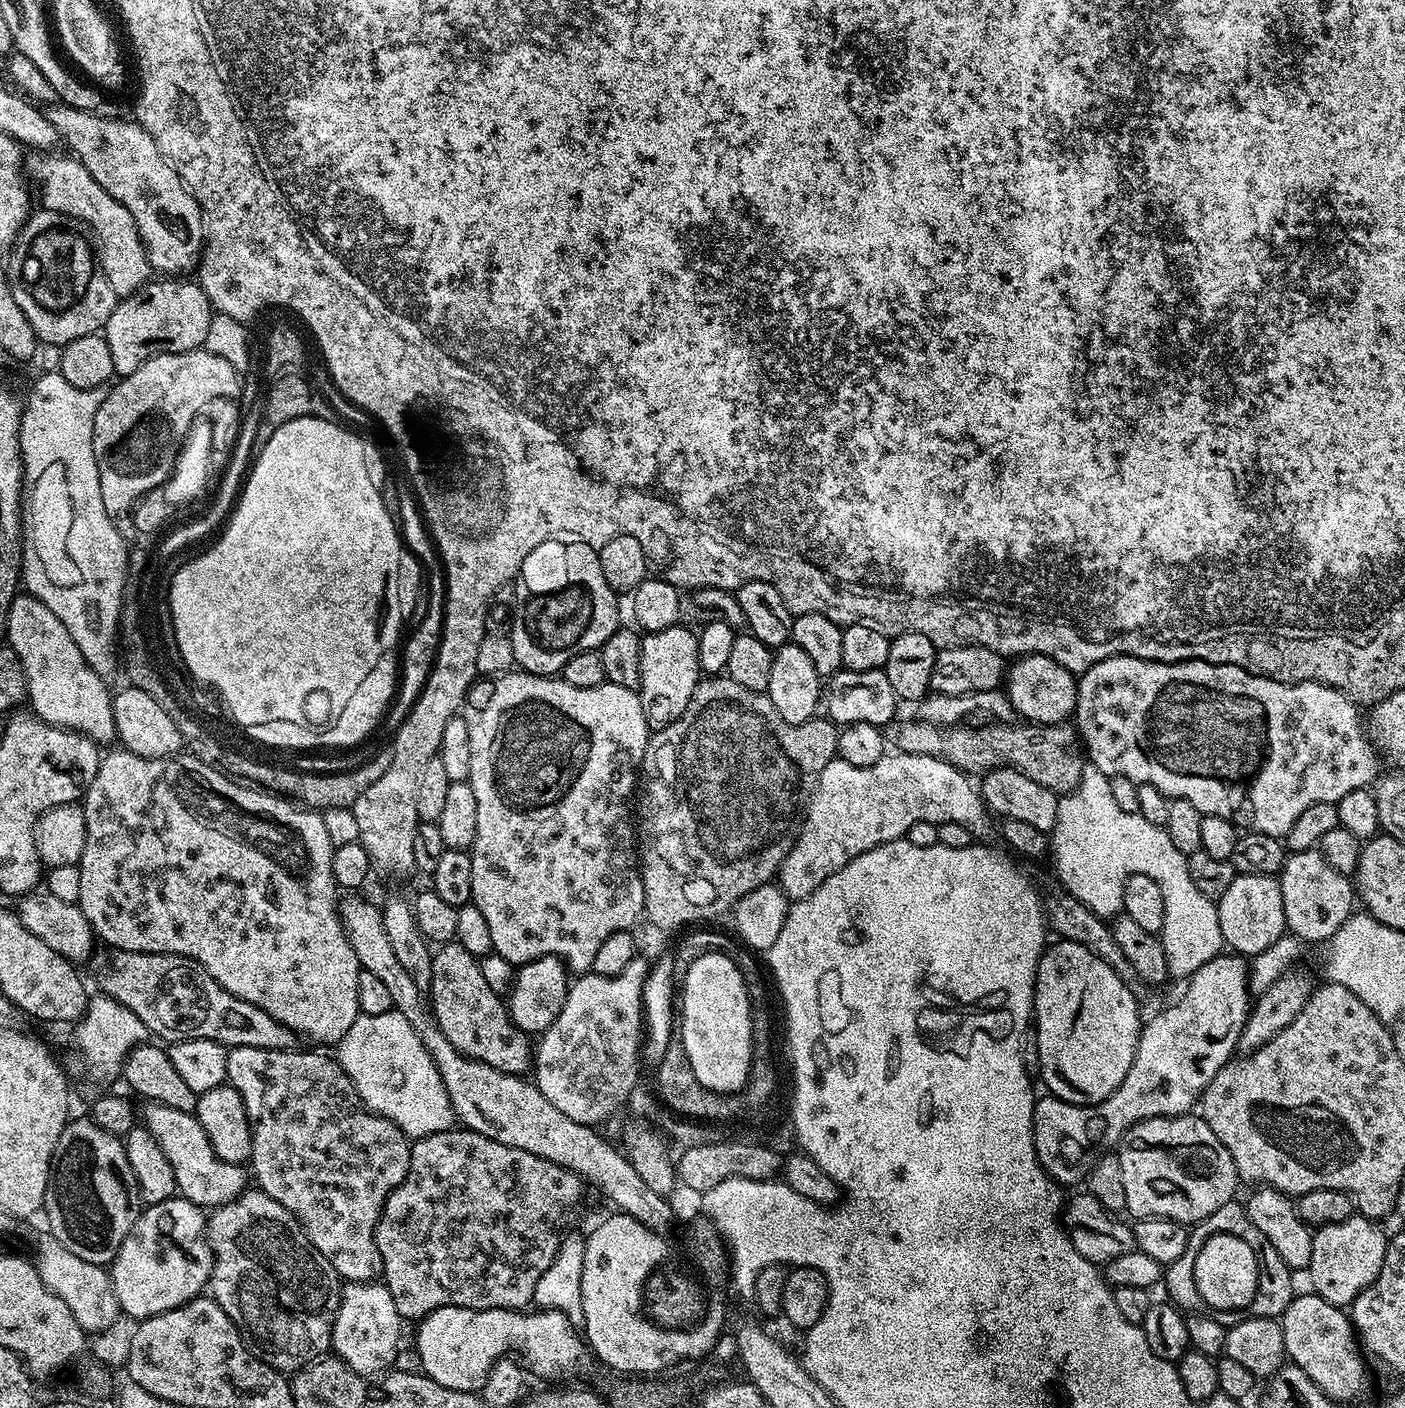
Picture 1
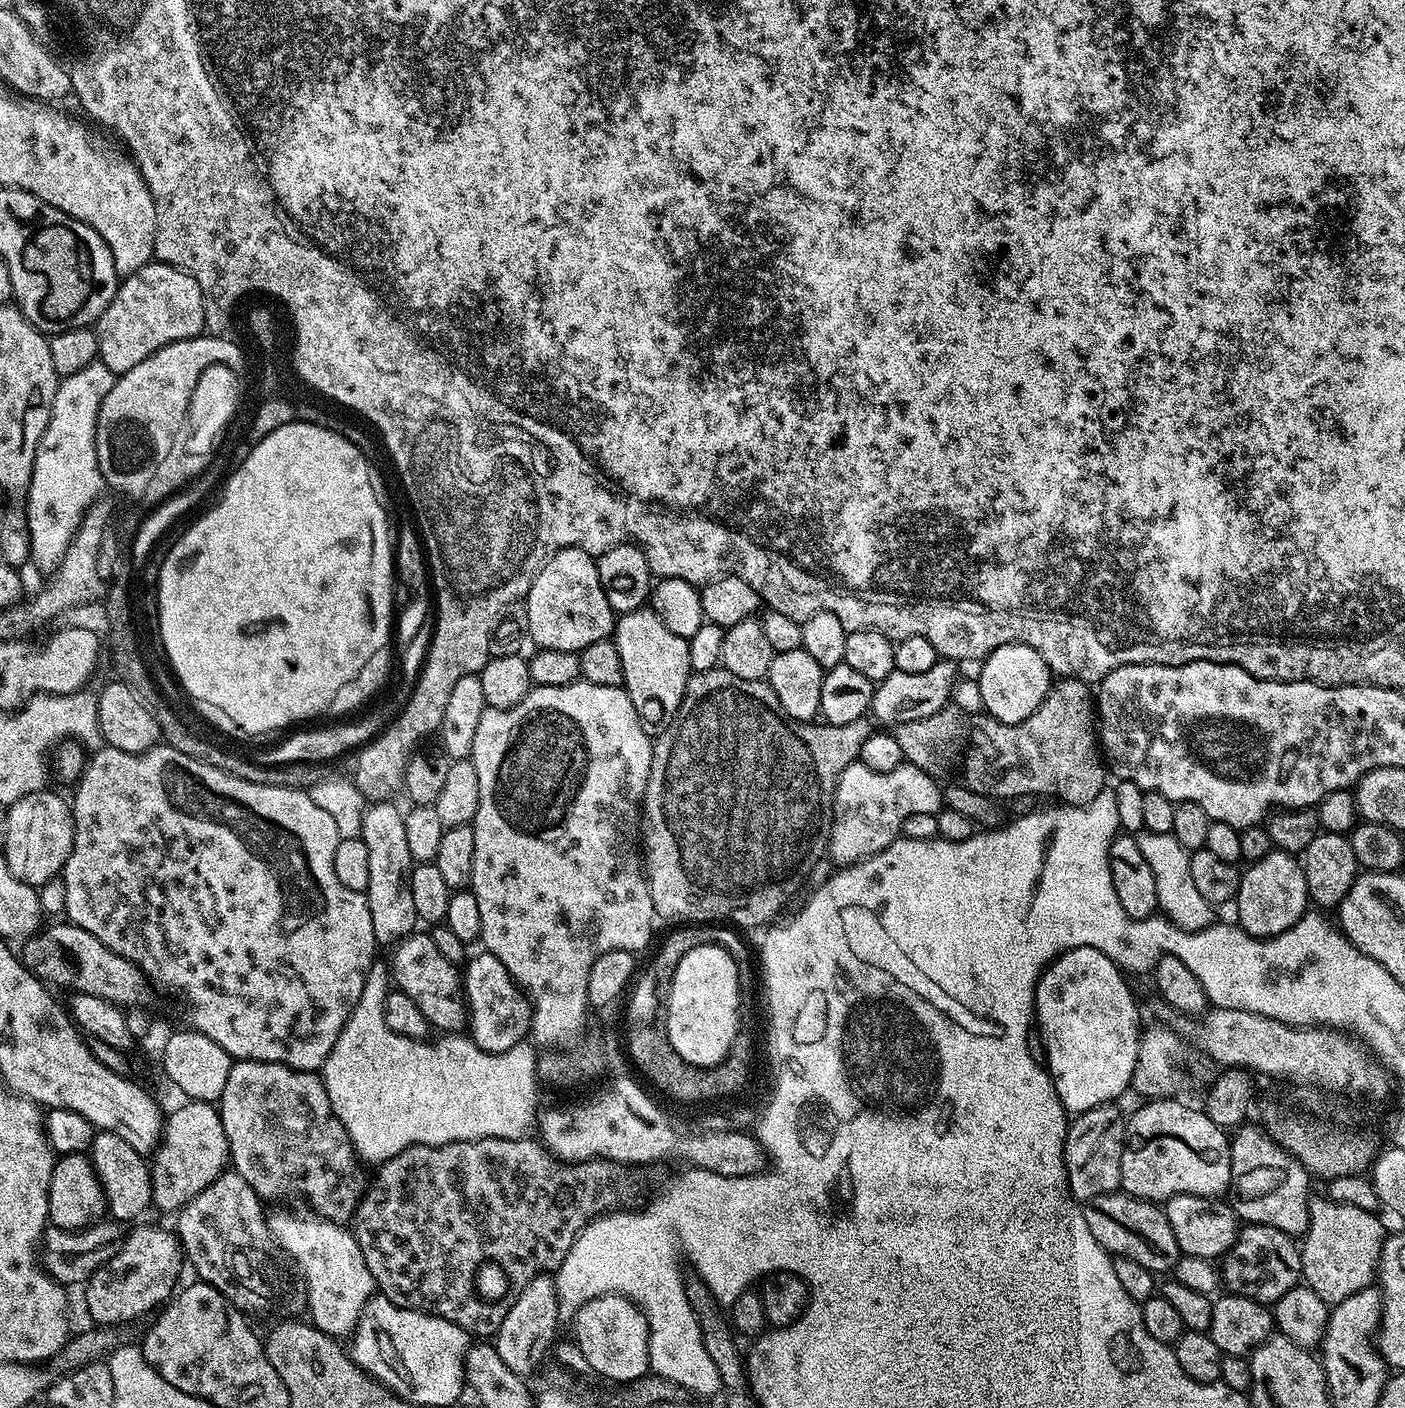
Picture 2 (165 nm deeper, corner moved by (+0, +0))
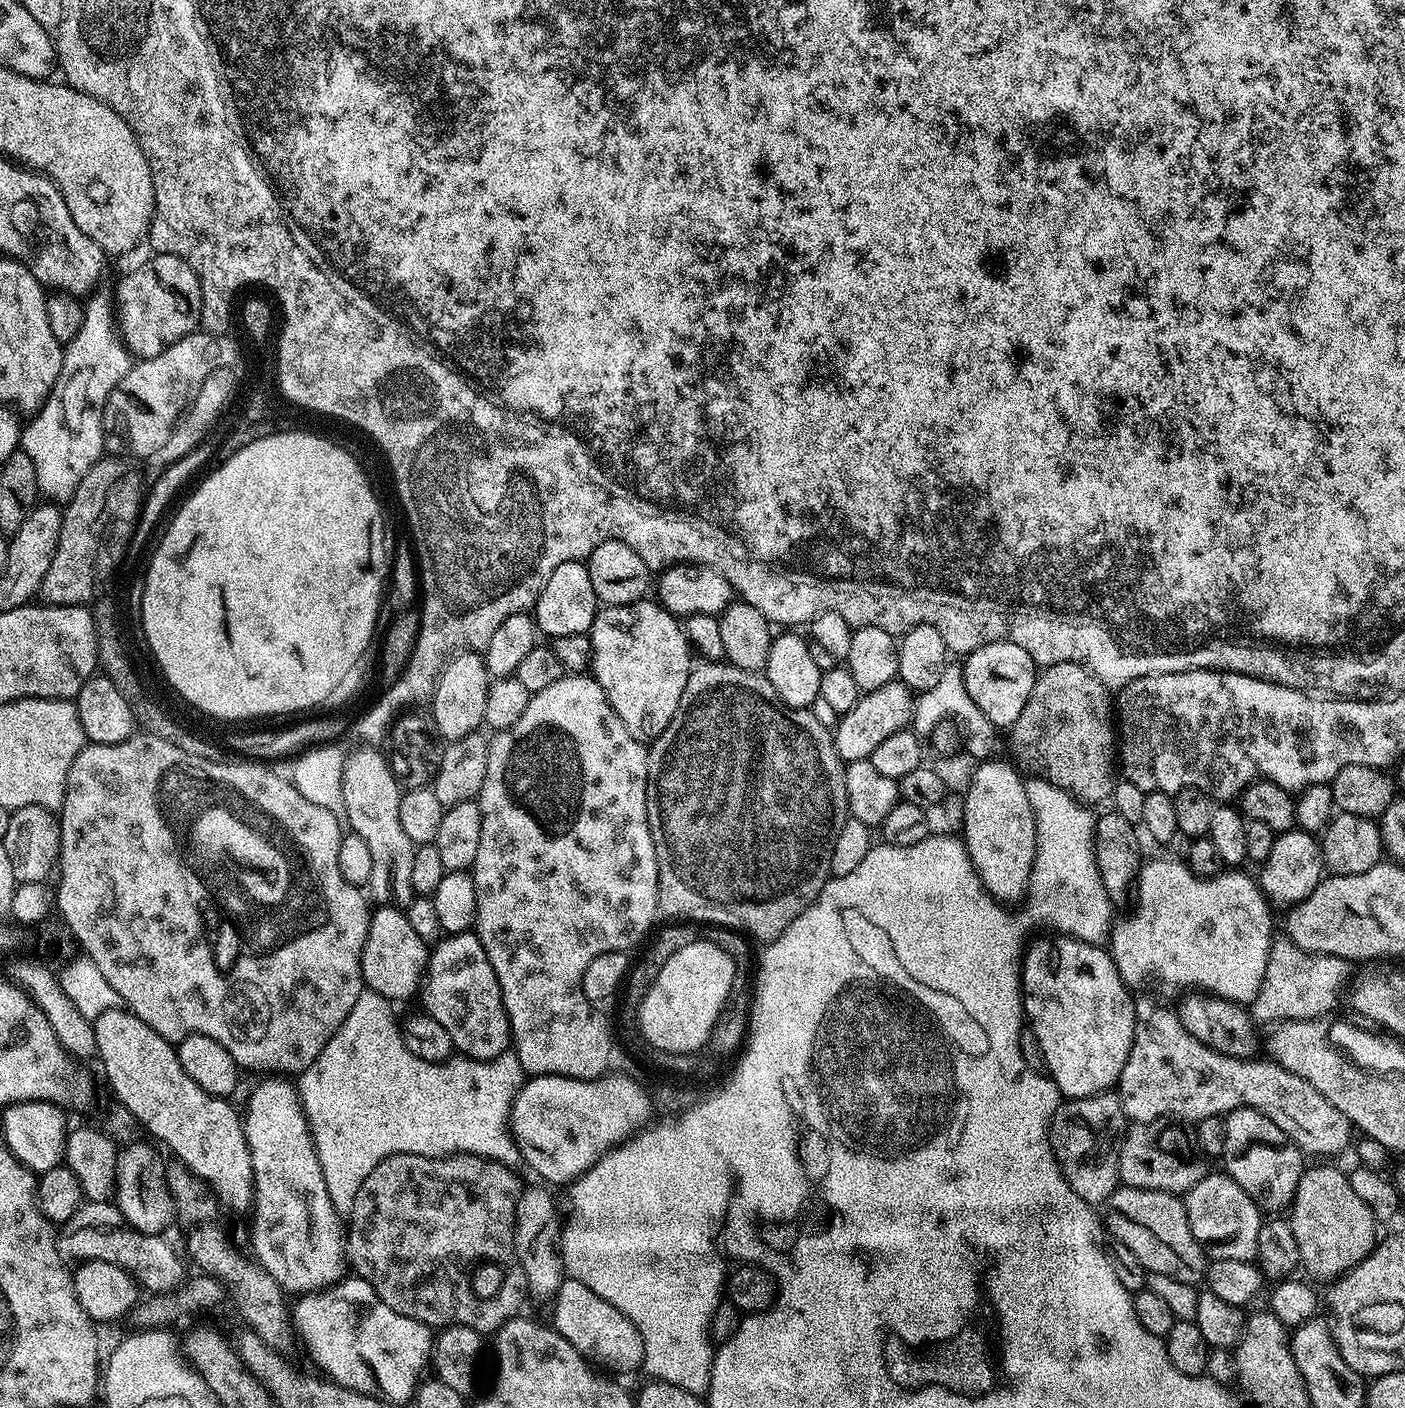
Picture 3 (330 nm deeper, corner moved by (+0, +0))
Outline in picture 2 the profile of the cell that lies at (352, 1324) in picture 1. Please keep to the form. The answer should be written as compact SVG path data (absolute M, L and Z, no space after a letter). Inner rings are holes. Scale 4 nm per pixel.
M280 1206L277 1212L267 1213L268 1229L281 1253L289 1261L300 1263L299 1271L306 1285L307 1315L312 1315L309 1316L311 1323L326 1335L351 1337L366 1302L377 1291L370 1270L366 1270L366 1258L362 1258L356 1237L344 1224L336 1224L307 1206L288 1207L292 1206Z

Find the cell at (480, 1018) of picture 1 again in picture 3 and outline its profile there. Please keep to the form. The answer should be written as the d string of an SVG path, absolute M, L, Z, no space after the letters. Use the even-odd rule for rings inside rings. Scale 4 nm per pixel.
M380 906L377 912L375 909L368 917L368 937L364 943L362 958L360 959L365 989L382 994L393 1002L408 1000L411 996L413 999L421 987L424 978L424 969L428 966L429 955L429 945L425 944L422 938L418 938L418 933L410 927L410 918L407 911L400 906Z

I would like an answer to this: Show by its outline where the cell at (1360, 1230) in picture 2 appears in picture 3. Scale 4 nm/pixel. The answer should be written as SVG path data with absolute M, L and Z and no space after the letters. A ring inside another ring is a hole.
M1320 1162L1317 1168L1305 1167L1300 1175L1298 1190L1290 1205L1290 1223L1294 1230L1294 1242L1298 1242L1301 1265L1316 1276L1335 1278L1344 1275L1358 1262L1372 1253L1378 1243L1376 1215L1354 1194L1348 1172L1331 1168L1331 1163Z

